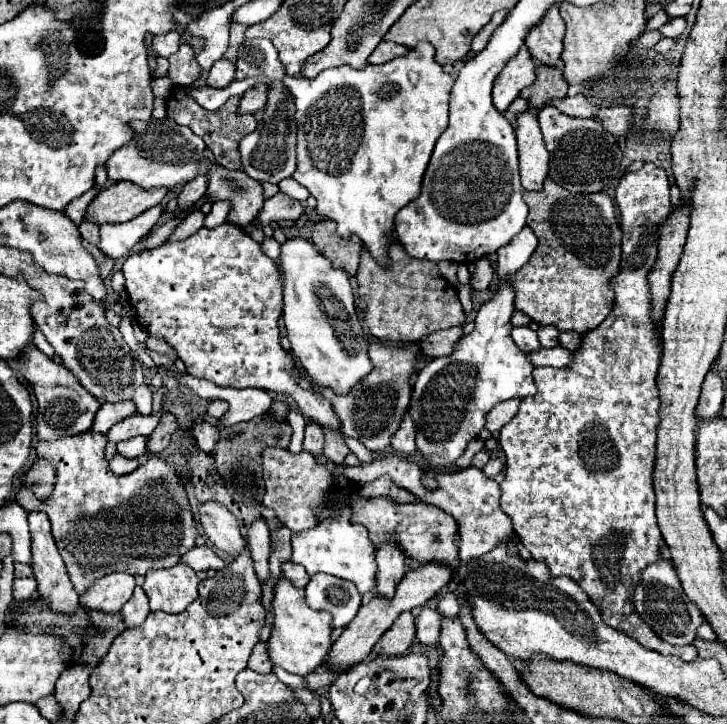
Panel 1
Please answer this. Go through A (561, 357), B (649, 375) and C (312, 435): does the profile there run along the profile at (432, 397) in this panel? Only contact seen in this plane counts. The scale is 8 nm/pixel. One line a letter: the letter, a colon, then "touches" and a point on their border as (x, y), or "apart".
A: touches (531, 361)
B: touches (534, 383)
C: apart

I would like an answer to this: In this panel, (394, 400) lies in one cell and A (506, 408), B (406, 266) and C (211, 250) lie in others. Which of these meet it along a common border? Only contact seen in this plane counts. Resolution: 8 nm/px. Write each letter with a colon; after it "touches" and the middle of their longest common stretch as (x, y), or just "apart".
A: apart
B: touches (400, 342)
C: touches (337, 415)

